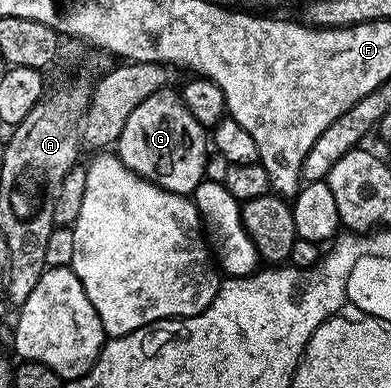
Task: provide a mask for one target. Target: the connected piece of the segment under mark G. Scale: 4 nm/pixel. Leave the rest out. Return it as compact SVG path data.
M167 87L150 94L150 98L146 98L146 102L142 102L142 106L138 106L130 118L126 118L126 126L118 141L120 161L144 180L179 196L188 196L197 187L194 203L200 211L204 235L219 271L228 278L251 276L262 259L243 225L241 201L236 200L219 179L204 180L200 184L204 167L208 164L210 140L206 129L184 105L183 95L179 91L172 91L171 87Z

